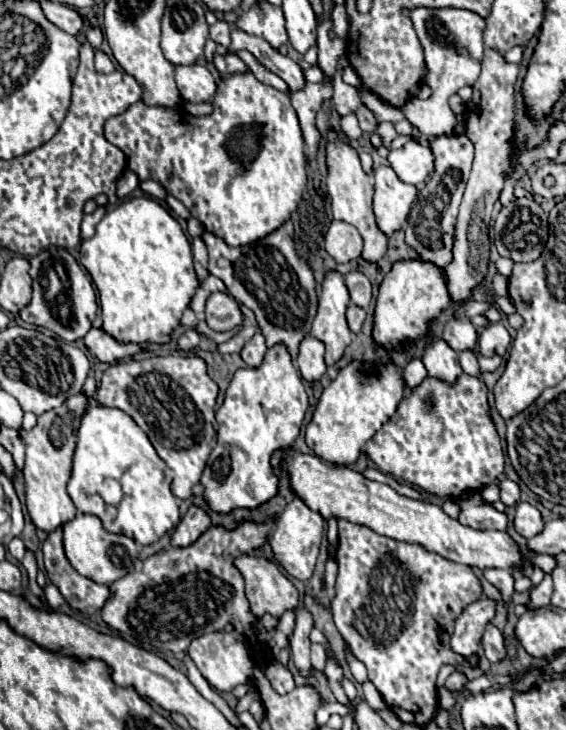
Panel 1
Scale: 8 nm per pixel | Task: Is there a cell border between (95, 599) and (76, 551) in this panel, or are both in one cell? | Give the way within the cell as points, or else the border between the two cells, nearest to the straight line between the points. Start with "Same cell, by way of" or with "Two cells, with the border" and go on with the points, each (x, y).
Two cells, with the border (62, 527), (64, 551), (70, 565), (81, 576), (86, 576), (99, 584), (110, 585)

